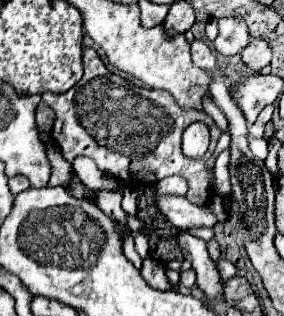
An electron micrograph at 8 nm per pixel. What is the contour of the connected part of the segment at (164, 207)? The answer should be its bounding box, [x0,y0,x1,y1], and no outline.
[155,194,217,230]

